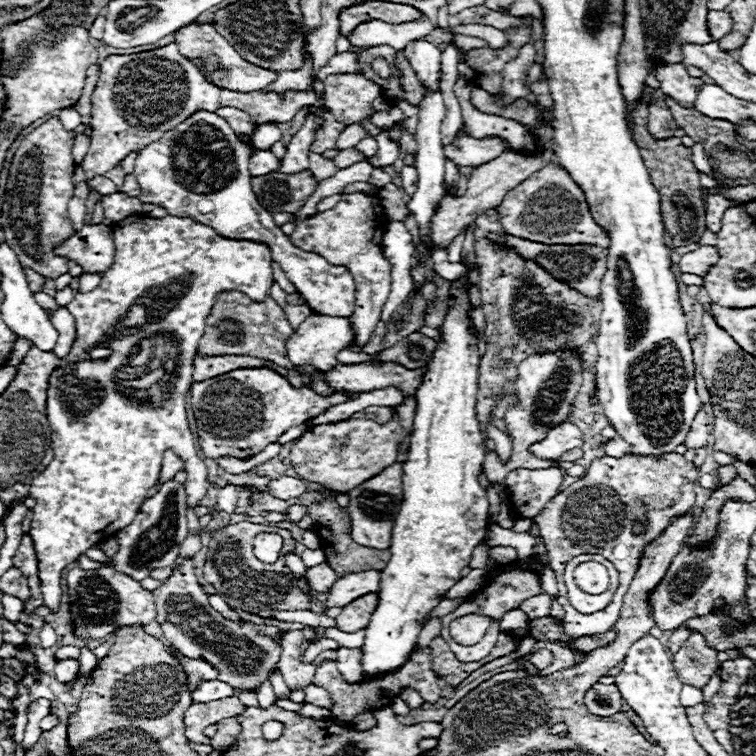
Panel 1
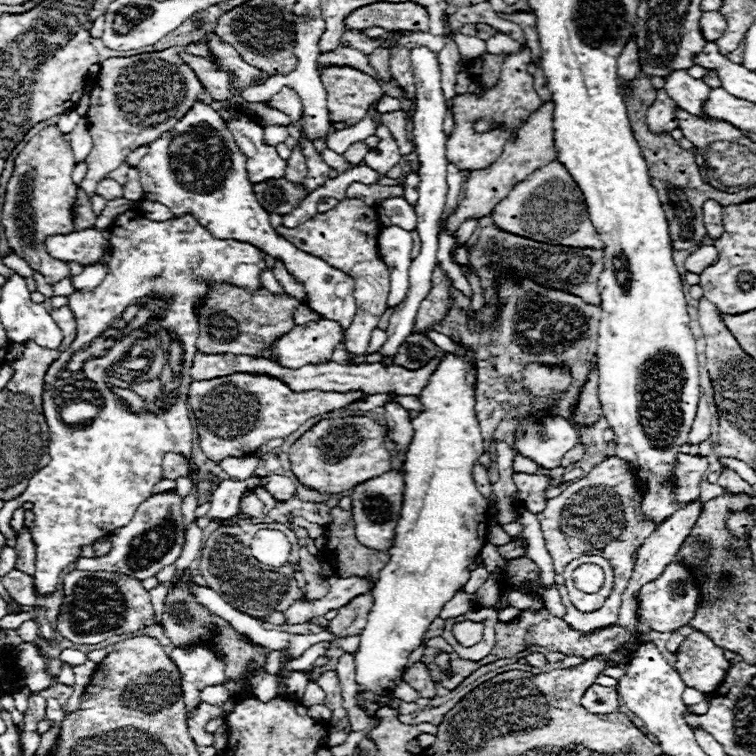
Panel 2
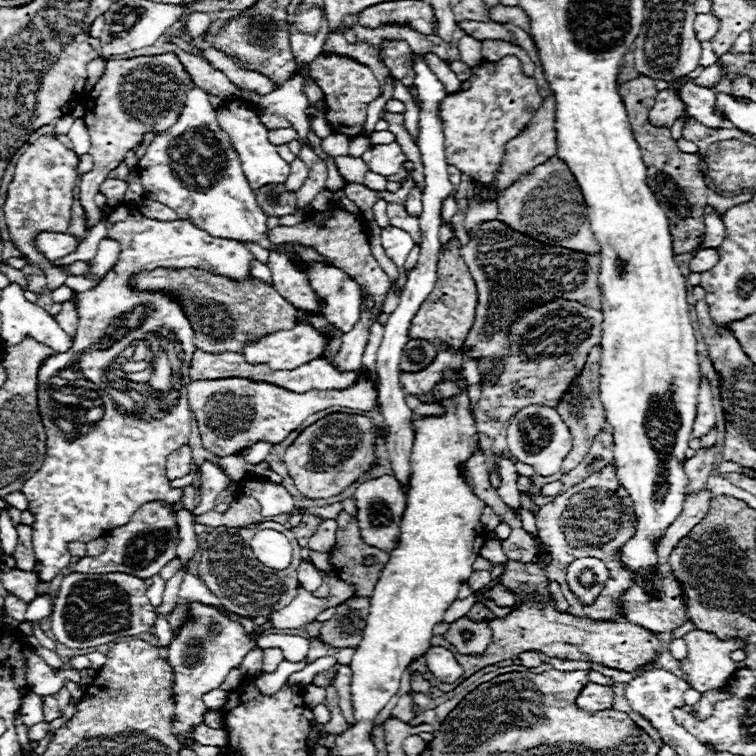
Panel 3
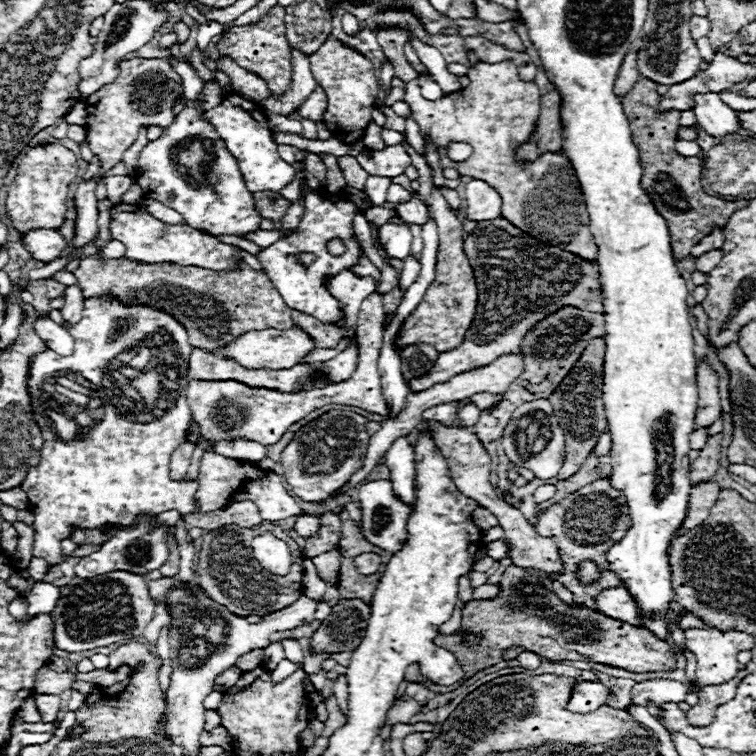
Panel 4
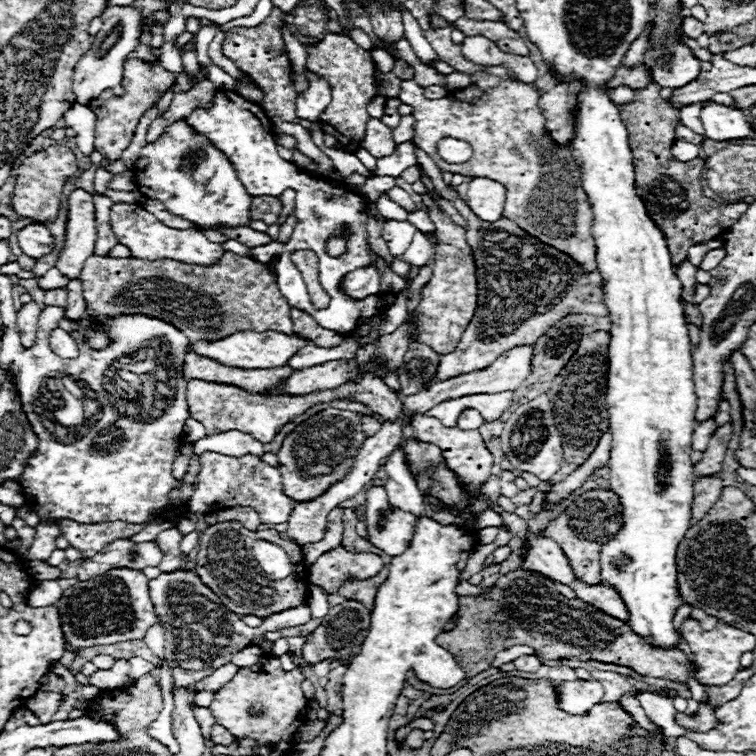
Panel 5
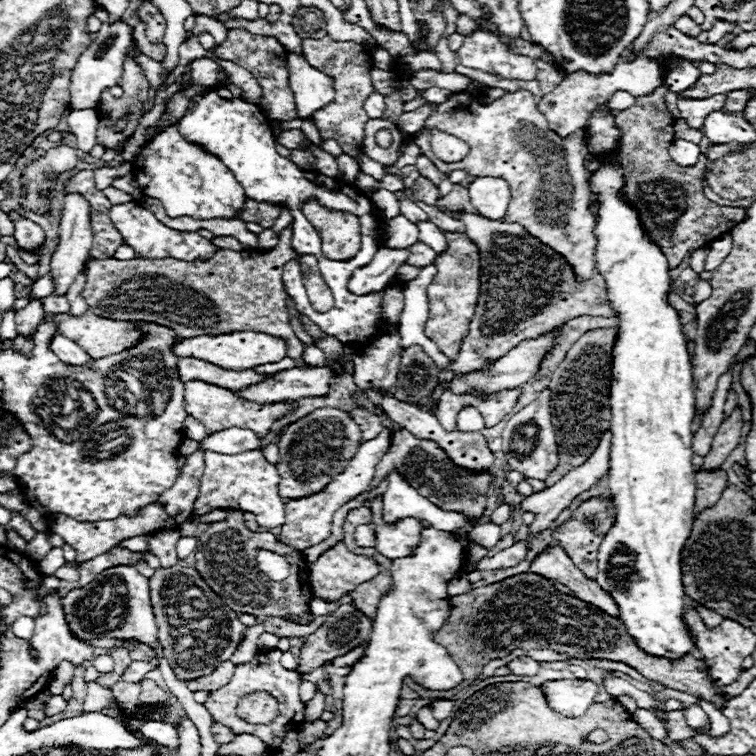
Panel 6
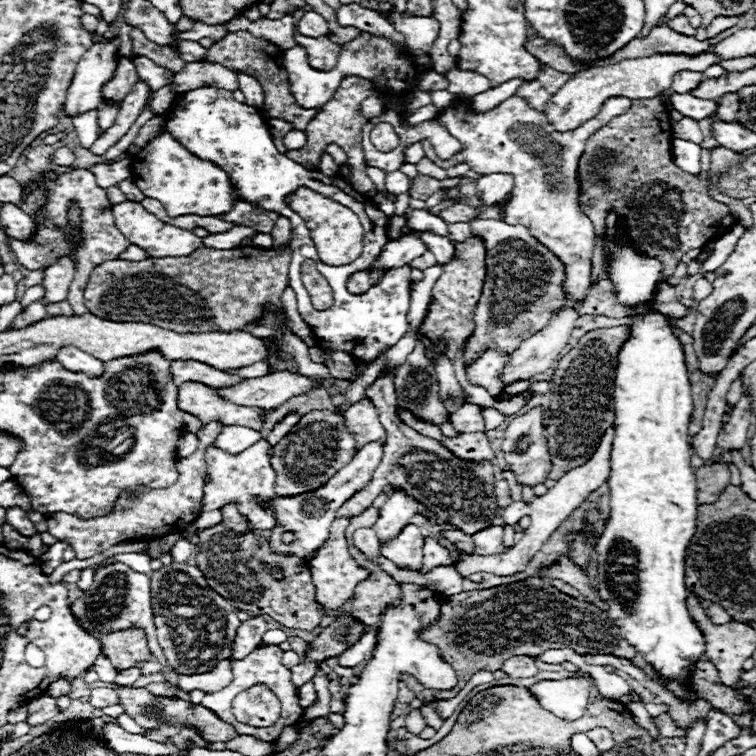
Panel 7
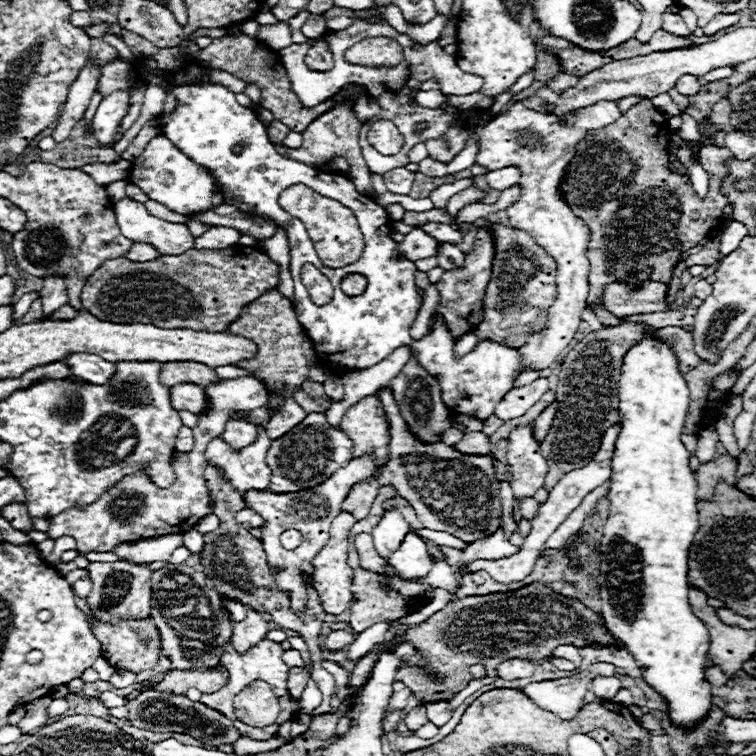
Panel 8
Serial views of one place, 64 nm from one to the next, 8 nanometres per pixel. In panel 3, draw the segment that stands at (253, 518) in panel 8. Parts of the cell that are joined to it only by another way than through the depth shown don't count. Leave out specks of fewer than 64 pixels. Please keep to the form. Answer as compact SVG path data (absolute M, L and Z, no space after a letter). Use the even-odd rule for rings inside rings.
M204 462L202 464L202 496L200 496L200 504L194 508L194 514L200 516L204 512L210 512L214 508L216 496L226 488L228 482L230 478L224 474L220 466ZM248 478L242 484L238 484L238 494L256 498L262 506L262 516L274 516L294 508L294 500L286 488L274 486L260 478Z

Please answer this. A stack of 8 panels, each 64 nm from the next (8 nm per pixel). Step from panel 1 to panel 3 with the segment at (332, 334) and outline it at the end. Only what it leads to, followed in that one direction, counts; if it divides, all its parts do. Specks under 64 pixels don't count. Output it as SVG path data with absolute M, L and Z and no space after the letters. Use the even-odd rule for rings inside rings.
M296 324L292 330L280 330L270 336L264 336L256 344L246 344L242 356L246 356L248 362L256 362L256 364L266 362L274 370L292 370L292 368L298 368L298 366L310 362L310 360L322 358L328 352L328 344L330 344L328 334L316 330L310 324Z

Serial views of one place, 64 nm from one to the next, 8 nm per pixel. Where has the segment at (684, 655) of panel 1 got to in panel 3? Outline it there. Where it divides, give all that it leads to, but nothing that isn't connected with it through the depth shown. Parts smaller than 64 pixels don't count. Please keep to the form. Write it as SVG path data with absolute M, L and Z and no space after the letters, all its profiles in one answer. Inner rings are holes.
M692 630L684 636L688 654L680 668L688 678L690 688L708 692L726 684L736 672L736 662L730 660L730 652L738 650L738 642L722 642L710 632Z

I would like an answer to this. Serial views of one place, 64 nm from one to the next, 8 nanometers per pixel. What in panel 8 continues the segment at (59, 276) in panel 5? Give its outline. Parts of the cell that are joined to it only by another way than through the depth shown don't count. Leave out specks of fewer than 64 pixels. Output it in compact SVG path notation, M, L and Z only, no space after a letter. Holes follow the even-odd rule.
M26 292L26 294L14 304L14 320L22 318L22 316L26 314L26 310L30 308L30 304L32 304L34 298L38 298L38 292Z

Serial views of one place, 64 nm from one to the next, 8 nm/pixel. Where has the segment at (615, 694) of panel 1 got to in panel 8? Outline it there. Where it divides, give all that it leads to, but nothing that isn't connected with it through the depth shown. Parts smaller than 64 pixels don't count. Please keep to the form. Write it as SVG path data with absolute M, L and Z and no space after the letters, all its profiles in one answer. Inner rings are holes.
M594 664L588 670L582 670L576 676L560 678L560 680L542 680L532 682L524 686L522 690L538 704L540 708L554 712L562 720L572 720L580 714L584 706L584 696L590 686L590 680L596 674L616 674L616 668L612 664Z

